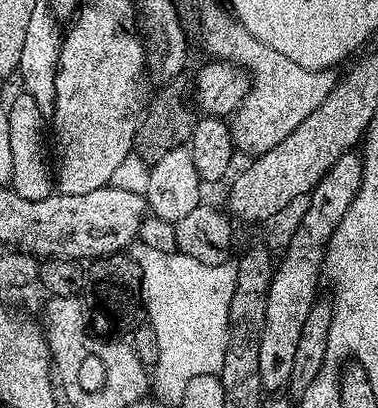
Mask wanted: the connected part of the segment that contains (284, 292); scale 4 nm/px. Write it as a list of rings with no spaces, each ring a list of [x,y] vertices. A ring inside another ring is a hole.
[[[347,152],[340,156],[340,160],[336,160],[336,164],[332,164],[329,172],[314,185],[308,195],[306,211],[302,214],[302,226],[295,228],[266,293],[264,328],[260,332],[260,384],[263,391],[282,392],[290,385],[296,343],[300,341],[304,320],[308,320],[308,312],[312,312],[319,297],[318,277],[321,279],[324,274],[326,246],[340,220],[344,220],[344,212],[348,212],[361,183],[361,157],[357,153]]]

